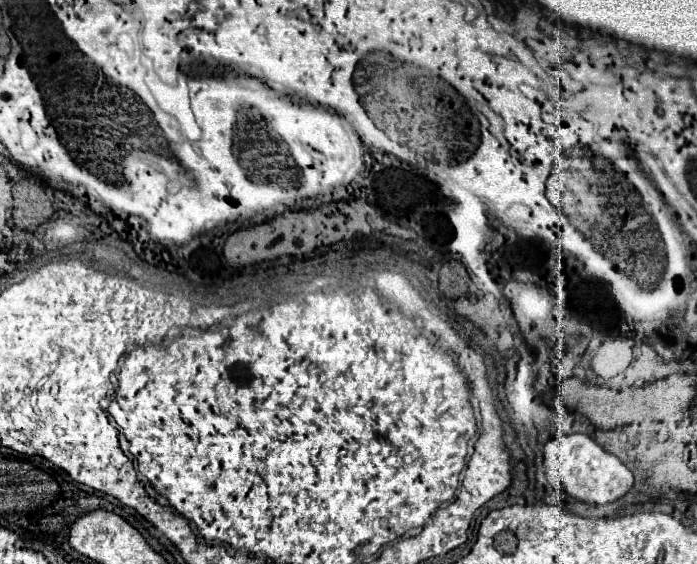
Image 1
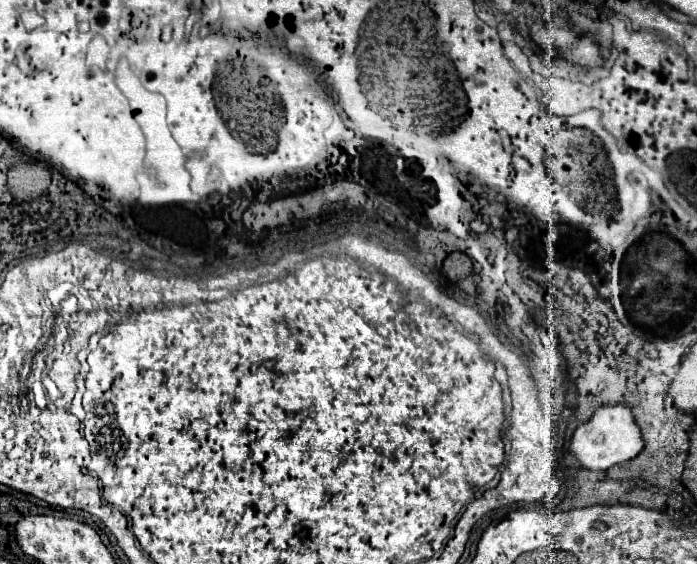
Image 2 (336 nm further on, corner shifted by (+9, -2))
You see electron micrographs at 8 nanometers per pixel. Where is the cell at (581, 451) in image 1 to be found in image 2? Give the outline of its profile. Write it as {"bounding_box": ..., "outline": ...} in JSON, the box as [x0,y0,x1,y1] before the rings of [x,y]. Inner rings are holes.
{"bounding_box":[570,404,644,470],"outline":[[[624,404],[614,406],[602,406],[590,420],[580,424],[570,440],[570,454],[576,456],[582,468],[586,470],[608,470],[614,464],[622,464],[630,458],[634,458],[644,448],[644,442],[640,438],[640,428],[636,426],[632,412]]]}

